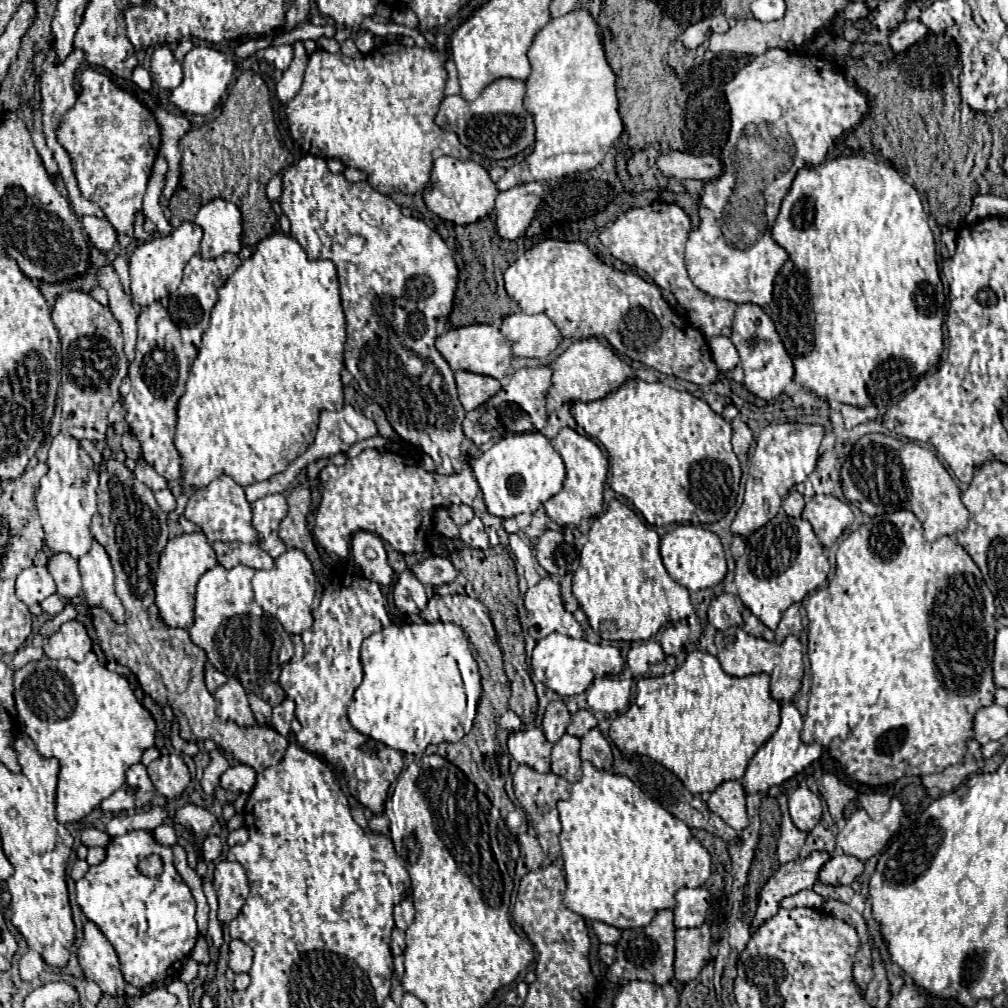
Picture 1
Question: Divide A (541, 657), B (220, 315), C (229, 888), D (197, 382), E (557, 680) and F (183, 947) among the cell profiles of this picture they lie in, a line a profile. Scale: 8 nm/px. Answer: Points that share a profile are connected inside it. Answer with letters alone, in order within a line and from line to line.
A E
B D
C
F

